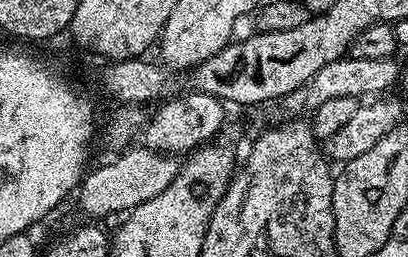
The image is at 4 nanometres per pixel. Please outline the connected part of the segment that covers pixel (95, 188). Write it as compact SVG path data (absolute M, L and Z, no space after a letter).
M138 146L131 148L124 156L119 156L116 160L111 160L108 164L103 164L100 168L95 168L86 173L79 182L77 197L79 196L79 208L87 215L87 218L99 218L95 216L115 216L133 211L141 202L149 202L149 198L157 198L161 190L165 190L171 183L179 177L181 167L180 161L174 155L166 152L155 152L152 148Z

